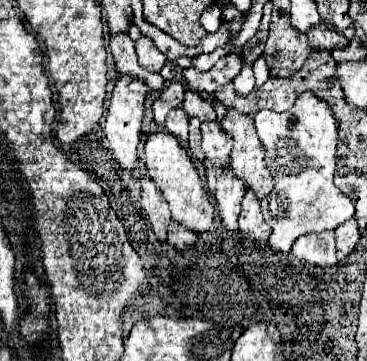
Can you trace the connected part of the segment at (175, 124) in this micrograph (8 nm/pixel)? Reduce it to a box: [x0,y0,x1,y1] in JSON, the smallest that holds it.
[165,107,189,141]

